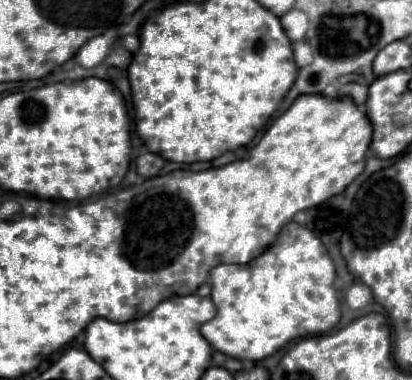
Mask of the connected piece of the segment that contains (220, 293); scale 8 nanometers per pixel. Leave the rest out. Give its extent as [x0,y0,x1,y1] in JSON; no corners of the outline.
[200,221,340,361]

